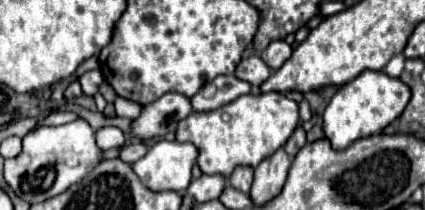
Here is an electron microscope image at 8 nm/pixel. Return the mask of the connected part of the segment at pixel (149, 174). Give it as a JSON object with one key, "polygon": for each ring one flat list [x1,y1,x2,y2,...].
{"polygon":[[158,141,138,159,132,169,142,185,152,191,184,193,192,181,192,165,196,163,196,147,192,143]]}

